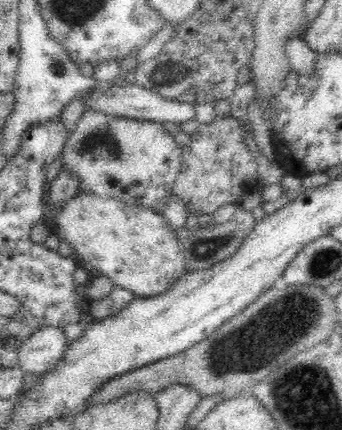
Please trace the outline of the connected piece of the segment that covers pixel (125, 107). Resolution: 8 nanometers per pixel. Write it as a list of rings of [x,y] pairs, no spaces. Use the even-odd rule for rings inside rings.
[[[123,84],[109,89],[93,91],[90,97],[84,100],[84,110],[98,110],[109,116],[124,116],[135,120],[149,120],[156,123],[176,122],[181,124],[187,120],[195,119],[195,105],[178,100],[169,100],[156,92],[151,92],[141,85]]]

